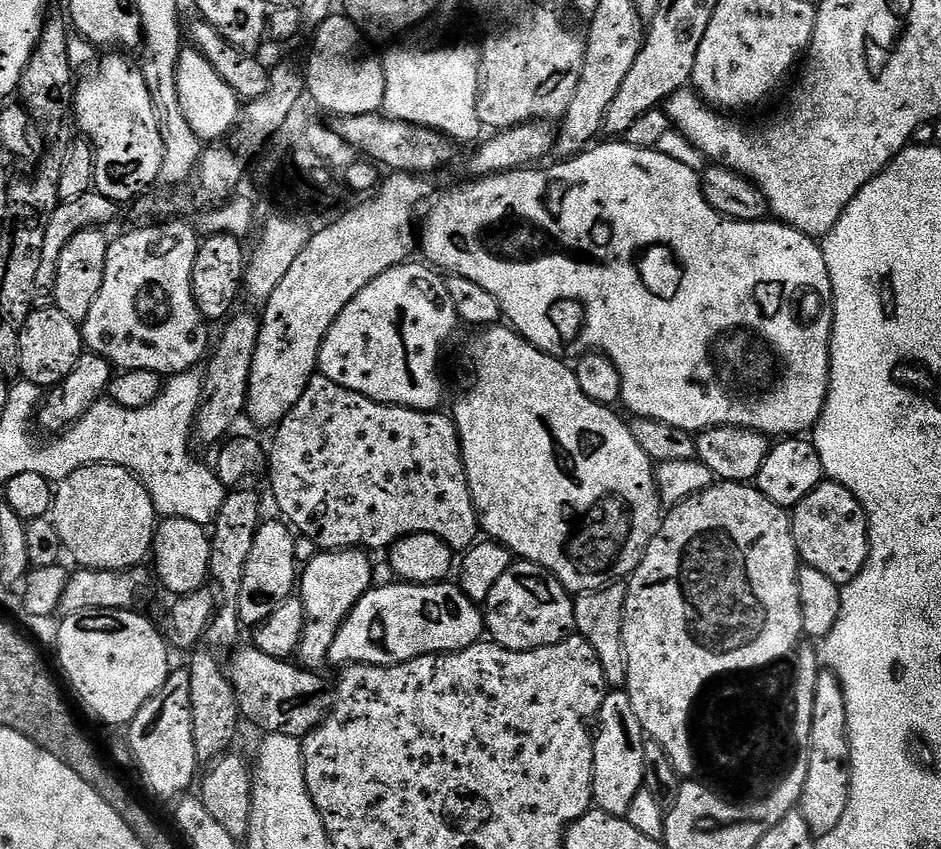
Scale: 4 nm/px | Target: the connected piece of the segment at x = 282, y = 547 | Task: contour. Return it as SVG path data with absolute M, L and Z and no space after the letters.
M265 519L257 528L254 546L250 546L250 558L246 558L246 570L242 574L242 582L236 599L240 622L244 626L259 625L267 616L274 614L274 610L278 610L282 601L293 595L298 584L297 537L283 519L275 519Z

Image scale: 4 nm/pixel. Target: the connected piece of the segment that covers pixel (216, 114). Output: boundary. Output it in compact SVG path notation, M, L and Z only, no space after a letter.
M191 46L185 47L180 53L180 61L176 66L176 94L180 110L197 141L223 141L235 127L242 107L240 97L230 90L230 86L226 86L226 82L222 82L222 78L218 78L214 66L206 62L204 55Z

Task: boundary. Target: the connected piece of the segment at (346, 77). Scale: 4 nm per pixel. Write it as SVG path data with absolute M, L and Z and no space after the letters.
M332 14L314 31L312 53L308 56L306 92L320 108L332 116L357 116L358 114L379 113L384 107L386 78L384 66L379 59L364 53L360 41L362 32L347 15Z

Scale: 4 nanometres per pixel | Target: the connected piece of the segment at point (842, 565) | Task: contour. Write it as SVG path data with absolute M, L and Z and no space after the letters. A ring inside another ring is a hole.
M823 479L791 509L796 553L807 567L826 574L836 585L848 584L868 557L868 516L846 486Z

